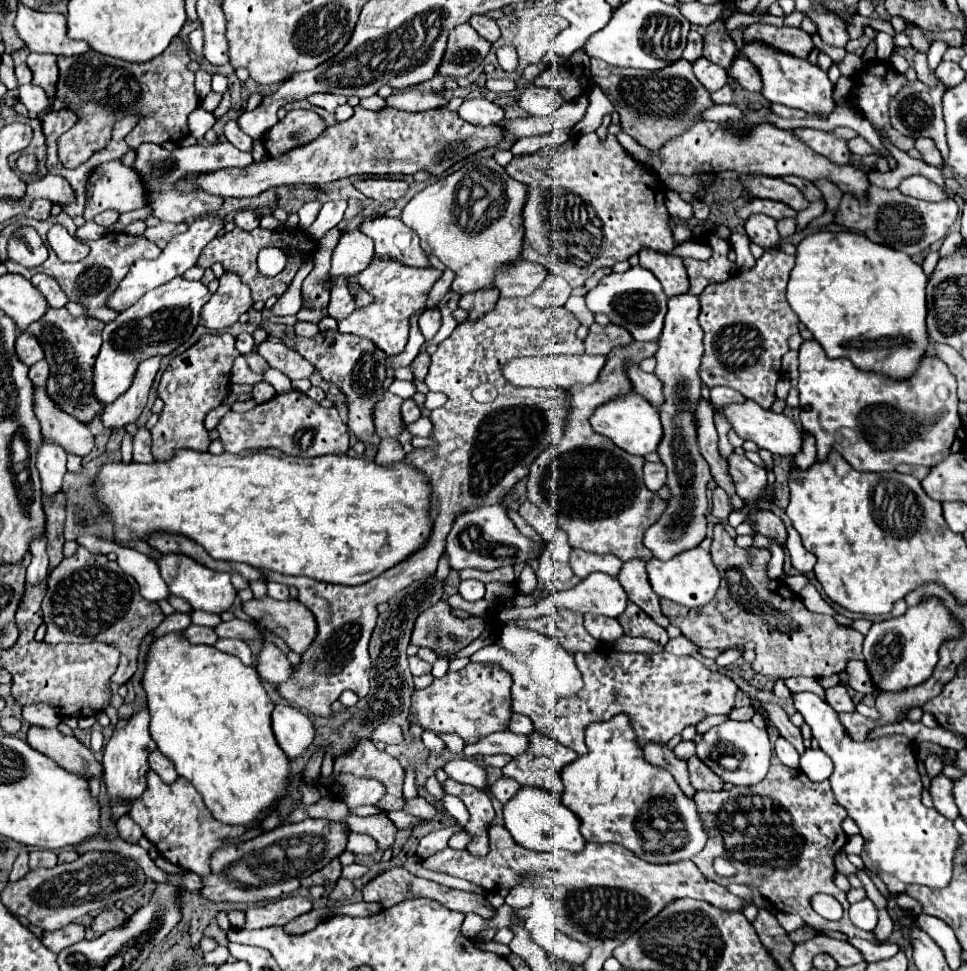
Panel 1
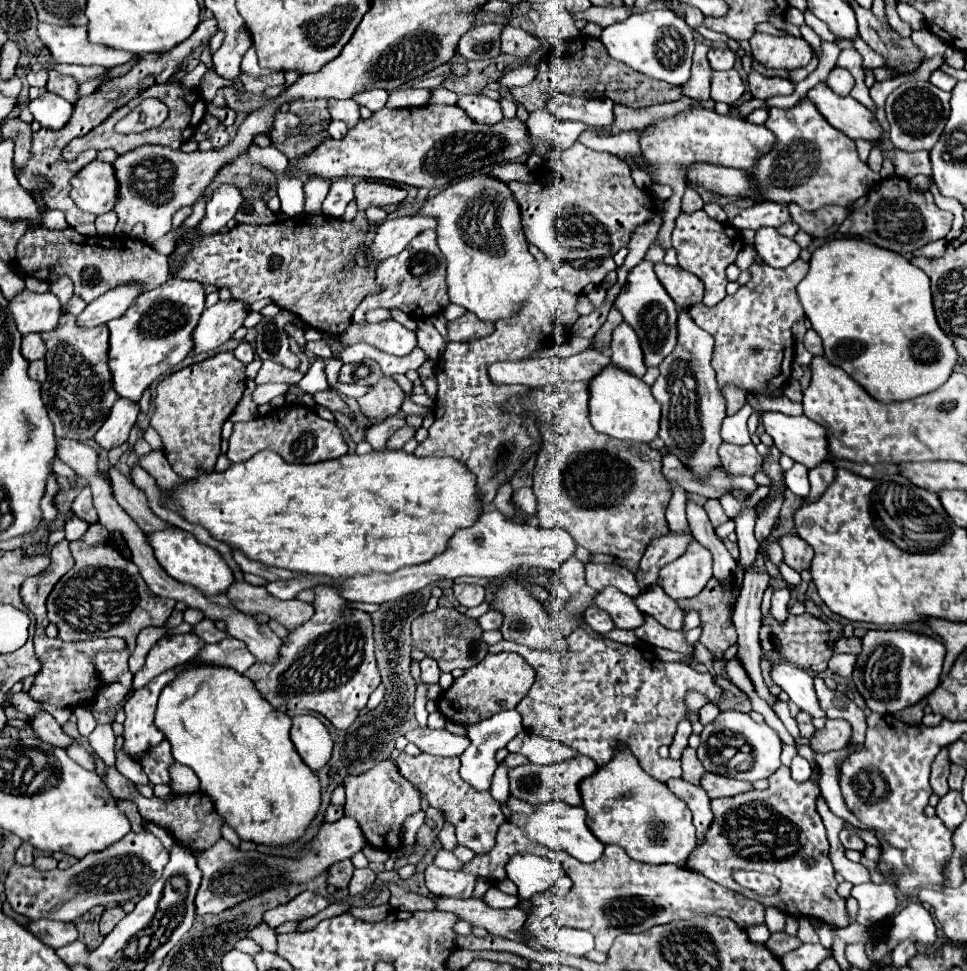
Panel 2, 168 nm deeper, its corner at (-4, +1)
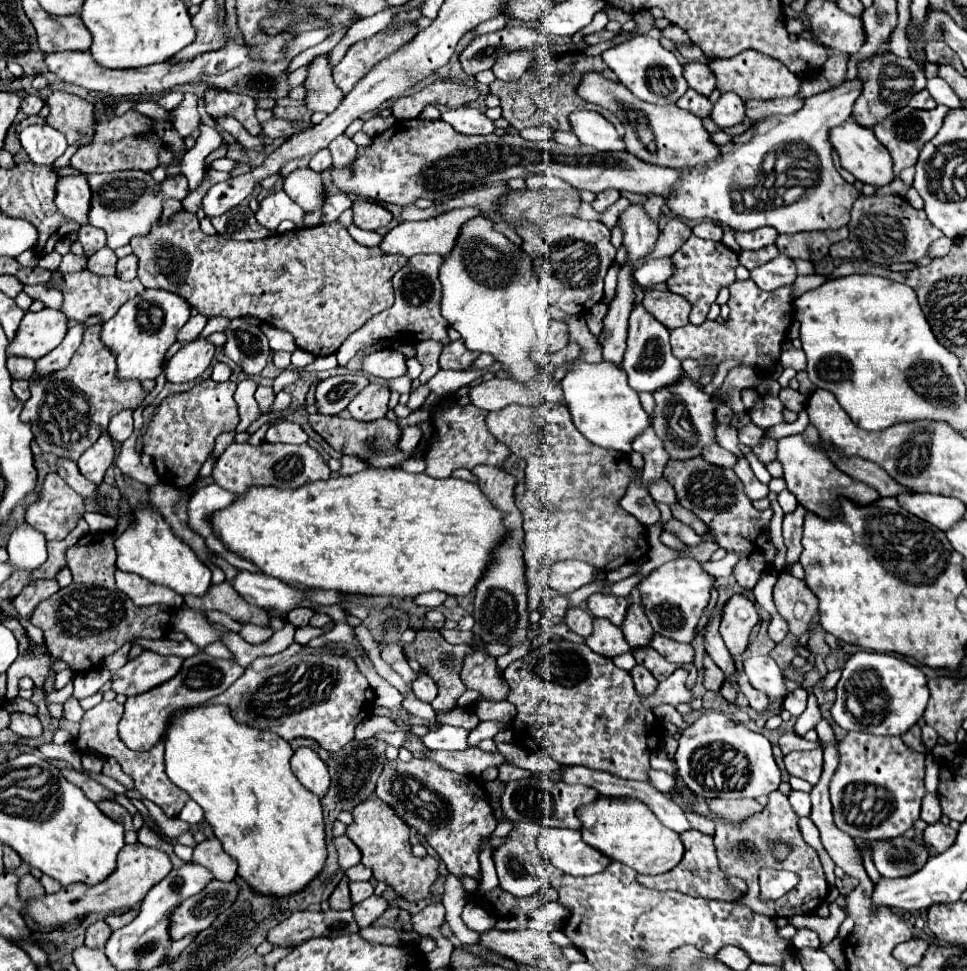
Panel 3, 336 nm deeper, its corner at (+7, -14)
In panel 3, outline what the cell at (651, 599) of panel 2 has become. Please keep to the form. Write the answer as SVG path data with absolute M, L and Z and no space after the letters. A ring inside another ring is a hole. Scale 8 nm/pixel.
M655 635L649 643L655 651L659 651L671 663L691 663L693 661L693 647L689 643L679 643L675 639L667 639L663 635Z

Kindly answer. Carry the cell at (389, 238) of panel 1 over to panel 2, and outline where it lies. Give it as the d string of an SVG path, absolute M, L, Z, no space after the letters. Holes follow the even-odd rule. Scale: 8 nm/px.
M422 232L418 234L398 256L382 260L376 272L376 280L380 286L384 286L384 292L378 296L368 296L354 312L356 324L366 324L366 312L374 308L398 308L406 312L408 316L422 320L430 318L432 314L442 312L450 300L446 296L446 260L436 244L436 232Z

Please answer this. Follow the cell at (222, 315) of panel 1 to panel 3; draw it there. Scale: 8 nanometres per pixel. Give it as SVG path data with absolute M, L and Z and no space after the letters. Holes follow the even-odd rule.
M199 335L193 341L185 341L181 349L169 359L165 375L173 383L185 383L199 377L215 355L215 345L207 341L207 337Z

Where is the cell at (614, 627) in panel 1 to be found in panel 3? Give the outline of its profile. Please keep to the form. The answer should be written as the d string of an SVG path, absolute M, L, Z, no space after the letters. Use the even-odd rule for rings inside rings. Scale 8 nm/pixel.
M573 607L567 611L565 615L565 623L569 625L571 631L575 631L581 637L589 637L593 631L593 617L585 611L581 611L579 607Z

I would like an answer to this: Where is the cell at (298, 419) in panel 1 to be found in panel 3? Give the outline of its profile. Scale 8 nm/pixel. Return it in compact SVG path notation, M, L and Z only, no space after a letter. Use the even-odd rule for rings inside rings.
M231 443L221 457L215 461L211 477L215 483L231 493L243 493L251 485L273 485L279 489L295 489L311 481L329 479L331 469L323 461L321 453L307 443L289 445L289 443L267 443L251 445L251 443Z

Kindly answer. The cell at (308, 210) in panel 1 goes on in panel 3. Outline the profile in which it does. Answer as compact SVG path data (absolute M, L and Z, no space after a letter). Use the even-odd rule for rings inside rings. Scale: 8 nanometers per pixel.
M295 169L289 177L285 177L283 189L307 213L317 211L321 207L323 201L321 175L311 169Z

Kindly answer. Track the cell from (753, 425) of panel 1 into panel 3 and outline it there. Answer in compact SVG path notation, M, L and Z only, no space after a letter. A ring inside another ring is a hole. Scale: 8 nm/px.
M809 425L799 435L779 439L777 441L777 459L783 465L783 479L787 481L787 489L797 497L799 503L803 503L809 511L813 511L819 517L831 515L831 509L837 503L837 497L853 499L859 505L873 503L880 497L875 489L861 481L851 479L849 475L845 475L843 471L839 471L835 467L835 463L829 459L827 451L823 451L823 447L819 443L819 433L813 425Z

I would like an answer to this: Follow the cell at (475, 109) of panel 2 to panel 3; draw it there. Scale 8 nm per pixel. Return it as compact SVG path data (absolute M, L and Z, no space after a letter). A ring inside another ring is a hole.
M467 105L447 109L445 113L441 113L441 119L465 135L489 135L495 131L493 121L485 113Z

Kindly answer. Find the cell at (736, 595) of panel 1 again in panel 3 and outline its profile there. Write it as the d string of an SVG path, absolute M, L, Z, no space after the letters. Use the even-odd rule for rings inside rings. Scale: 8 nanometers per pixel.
M705 653L703 657L703 665L705 665L705 677L703 677L703 685L705 689L713 689L713 691L719 691L721 683L723 683L723 671L719 671L719 667L715 665L715 661Z

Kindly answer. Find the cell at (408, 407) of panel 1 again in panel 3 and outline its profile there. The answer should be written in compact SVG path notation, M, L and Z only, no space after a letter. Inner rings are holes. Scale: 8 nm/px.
M343 455L343 459L341 459L341 475L353 475L367 467L369 467L369 463L365 459L359 459L353 455Z

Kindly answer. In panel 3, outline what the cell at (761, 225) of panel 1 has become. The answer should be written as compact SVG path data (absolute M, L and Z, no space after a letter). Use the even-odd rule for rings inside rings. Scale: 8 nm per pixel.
M779 255L779 257L771 259L767 265L763 263L751 271L751 279L763 291L773 291L777 287L789 285L795 281L795 277L797 277L795 263L793 263L793 259L789 259L785 255Z

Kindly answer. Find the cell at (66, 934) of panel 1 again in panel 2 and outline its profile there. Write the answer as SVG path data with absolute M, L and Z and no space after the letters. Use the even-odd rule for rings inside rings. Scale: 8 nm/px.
M32 920L26 926L36 938L52 948L62 948L76 940L78 930L72 922L54 922L54 920Z

